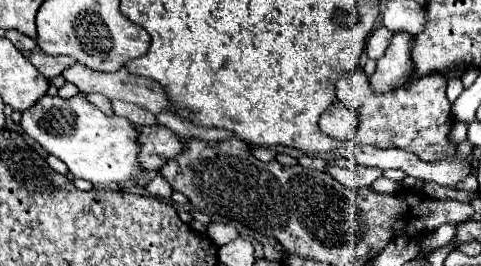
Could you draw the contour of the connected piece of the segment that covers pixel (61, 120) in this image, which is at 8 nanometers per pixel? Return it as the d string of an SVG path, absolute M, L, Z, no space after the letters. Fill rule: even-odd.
M44 96L36 106L28 108L22 112L20 120L22 130L34 138L44 150L48 150L52 156L60 158L72 172L74 178L84 178L92 182L96 188L110 188L110 184L126 184L126 182L136 182L144 176L144 168L140 166L140 130L122 116L106 116L102 114L94 104L90 104L84 96L74 96L74 98L60 98L60 96Z

